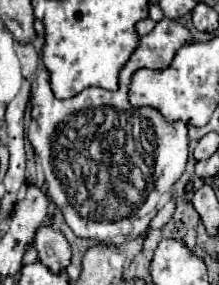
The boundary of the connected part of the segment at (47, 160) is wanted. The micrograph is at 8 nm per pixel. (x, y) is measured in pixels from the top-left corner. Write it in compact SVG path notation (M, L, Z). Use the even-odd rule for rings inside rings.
M164 17L152 33L140 39L140 47L120 71L118 91L86 87L82 93L60 101L50 89L48 71L42 69L38 73L30 99L32 121L28 139L44 171L48 197L62 211L68 227L78 237L100 243L128 237L134 229L134 221L156 211L160 199L184 173L188 159L188 125L168 121L162 113L150 111L150 107L132 107L128 89L134 71L142 67L164 71L176 51L192 41L192 33L182 23Z

